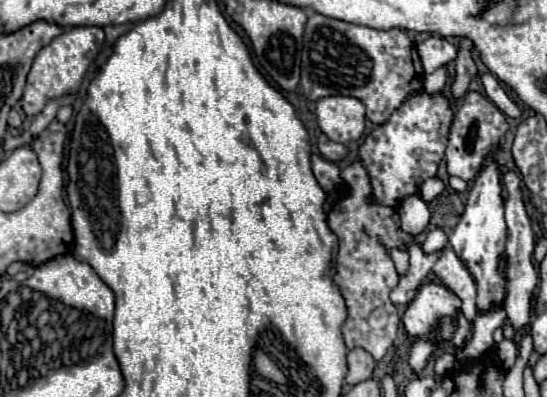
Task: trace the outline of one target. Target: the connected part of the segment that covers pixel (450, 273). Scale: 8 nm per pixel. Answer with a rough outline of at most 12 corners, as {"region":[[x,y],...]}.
{"region":[[451,245],[433,265],[435,277],[463,301],[463,317],[473,321],[475,281]]}

